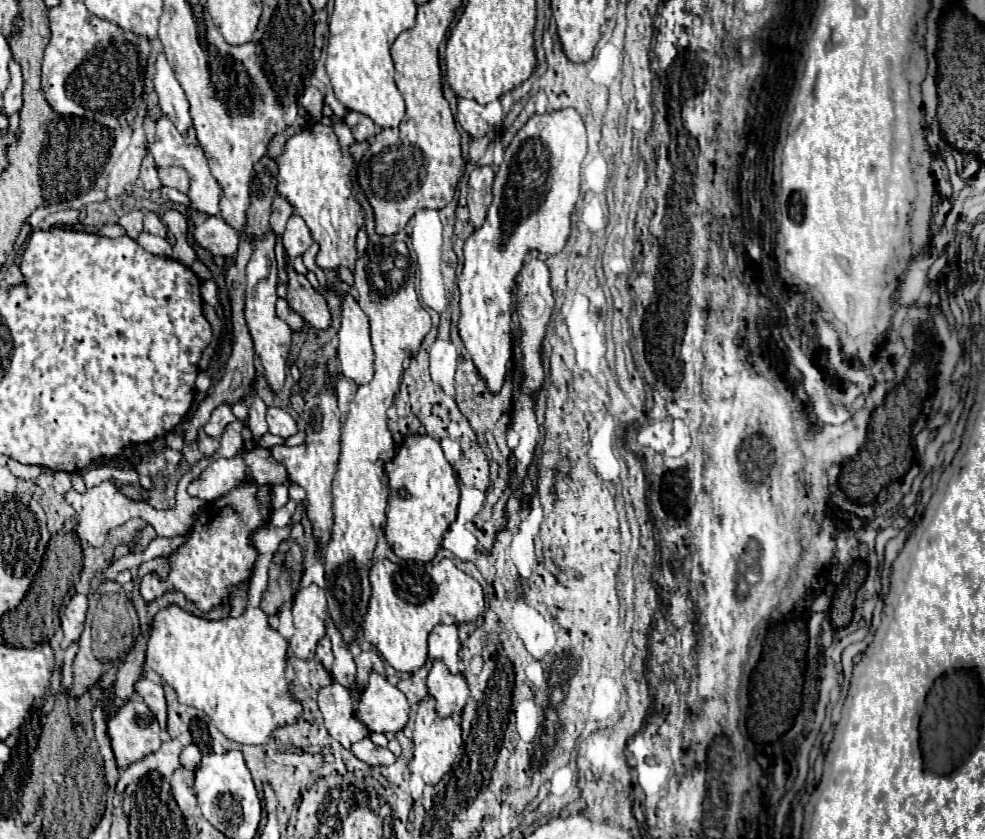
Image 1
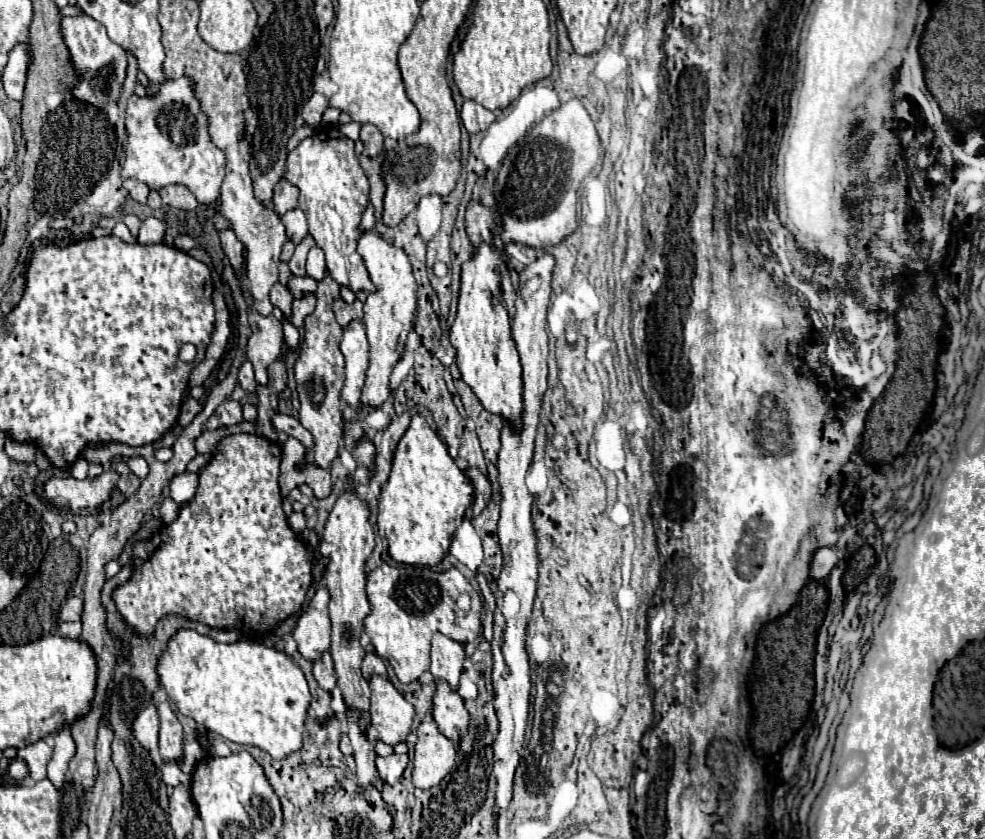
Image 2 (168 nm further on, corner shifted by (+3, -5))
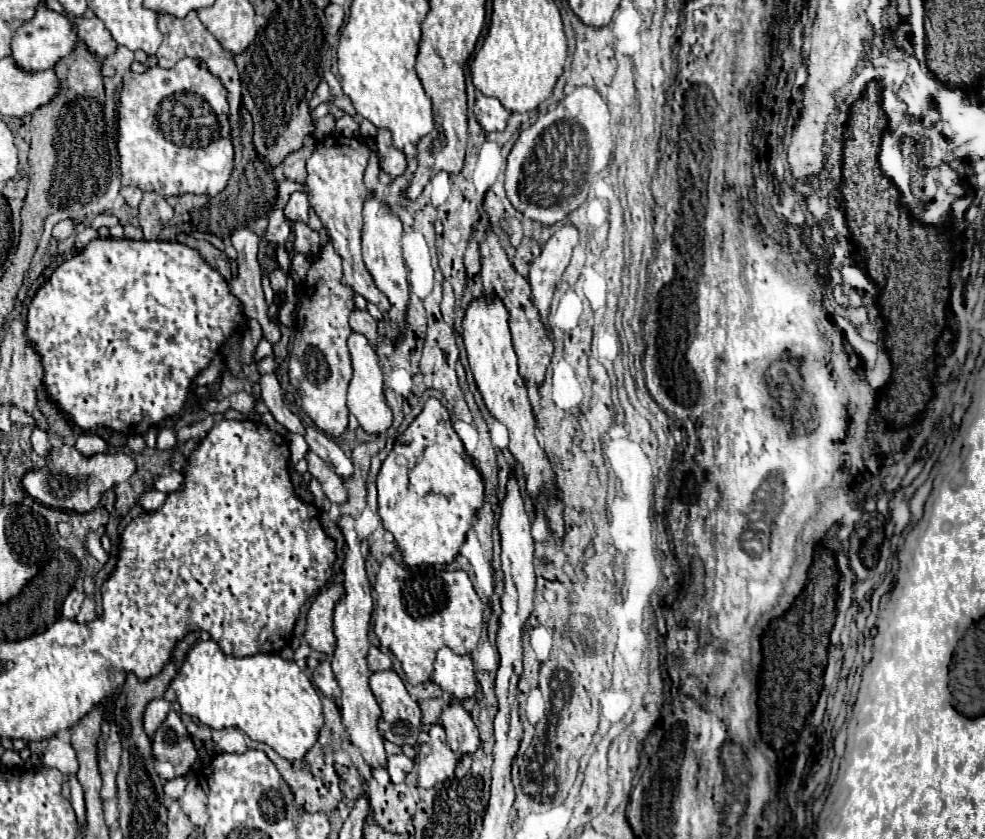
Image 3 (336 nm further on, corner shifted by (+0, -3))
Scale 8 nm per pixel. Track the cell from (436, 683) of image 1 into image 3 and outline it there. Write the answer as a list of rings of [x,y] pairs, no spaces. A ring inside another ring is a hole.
[[[455,700],[447,710],[443,710],[441,722],[447,732],[447,744],[455,752],[457,760],[465,754],[473,754],[479,748],[481,740],[477,726],[473,724],[471,716],[465,712],[461,702]]]

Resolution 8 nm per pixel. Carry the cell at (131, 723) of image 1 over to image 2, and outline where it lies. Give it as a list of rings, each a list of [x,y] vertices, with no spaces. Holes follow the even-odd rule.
[[[152,704],[142,708],[136,714],[136,718],[132,722],[132,734],[142,744],[142,748],[146,748],[146,750],[158,748],[158,712]]]

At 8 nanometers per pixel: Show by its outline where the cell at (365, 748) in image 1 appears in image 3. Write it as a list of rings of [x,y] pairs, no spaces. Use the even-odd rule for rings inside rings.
[[[405,754],[387,758],[387,772],[395,784],[401,782],[411,772],[411,768],[413,768],[413,760],[409,760]]]

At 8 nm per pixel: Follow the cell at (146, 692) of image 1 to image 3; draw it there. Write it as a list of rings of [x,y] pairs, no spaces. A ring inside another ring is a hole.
[[[175,710],[167,714],[167,720],[155,732],[151,740],[151,754],[155,772],[165,782],[185,776],[191,770],[197,758],[197,750]]]

